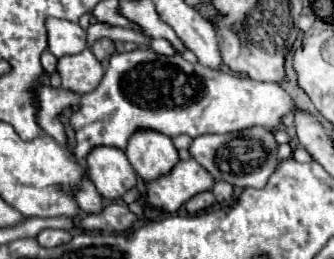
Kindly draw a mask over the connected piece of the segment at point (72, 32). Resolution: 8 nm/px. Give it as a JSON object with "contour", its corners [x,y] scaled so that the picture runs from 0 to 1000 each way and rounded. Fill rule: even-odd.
{"contour":[[[138,69],[138,116],[144,193],[168,224],[186,224],[198,208],[234,208],[257,185],[257,124],[228,85]]]}

